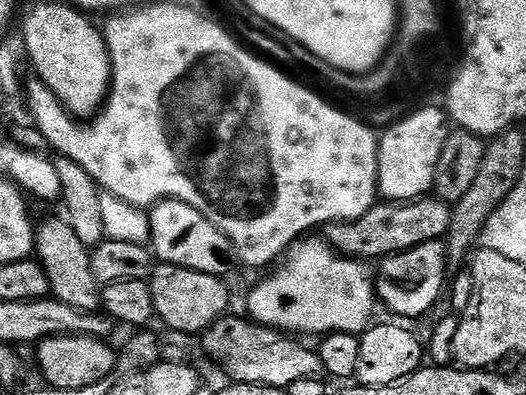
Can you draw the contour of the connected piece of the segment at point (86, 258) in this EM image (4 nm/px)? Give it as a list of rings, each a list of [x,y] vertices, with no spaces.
[[[64,217],[53,218],[36,227],[35,258],[47,272],[49,289],[56,301],[67,304],[67,308],[82,310],[84,314],[94,313],[101,306],[91,250],[79,240],[74,228],[69,226]]]

